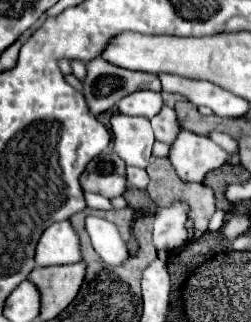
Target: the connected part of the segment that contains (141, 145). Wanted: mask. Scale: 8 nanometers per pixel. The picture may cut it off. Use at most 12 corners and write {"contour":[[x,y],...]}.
{"contour":[[111,118],[113,152],[147,168],[155,142],[149,120]]}

